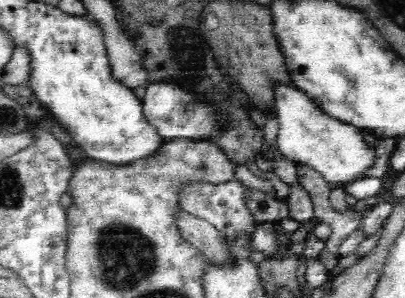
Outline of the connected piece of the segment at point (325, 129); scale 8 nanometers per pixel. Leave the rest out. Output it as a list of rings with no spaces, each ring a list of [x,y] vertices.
[[[275,83],[274,87],[277,120],[279,124],[276,146],[286,160],[295,160],[303,165],[314,168],[323,175],[323,180],[326,182],[349,182],[349,180],[355,180],[357,176],[361,176],[361,174],[373,164],[375,151],[367,147],[367,143],[363,141],[363,136],[361,136],[361,133],[359,133],[355,127],[340,122],[340,120],[323,113],[319,105],[315,105],[315,103],[299,88],[295,87],[293,83]]]

